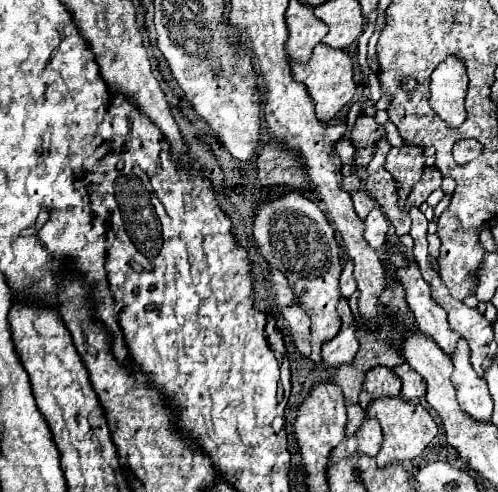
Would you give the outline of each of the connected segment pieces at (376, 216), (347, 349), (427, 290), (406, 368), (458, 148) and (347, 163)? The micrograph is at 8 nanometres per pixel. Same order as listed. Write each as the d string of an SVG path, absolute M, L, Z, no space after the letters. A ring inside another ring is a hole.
M373 208L373 212L363 220L365 222L365 240L369 242L371 248L381 248L381 244L385 244L387 240L387 220L383 216L383 212L379 208Z
M341 296L337 312L341 316L341 330L321 350L325 368L337 368L339 364L345 364L345 362L349 364L355 358L355 352L359 348L359 342L355 338L355 318L349 310L349 304L347 304L345 296Z
M413 258L409 262L411 266L395 270L393 276L397 276L397 280L407 288L407 304L417 318L419 332L431 336L445 354L451 354L461 340L461 334L451 330L447 324L447 312L431 296L431 286L423 280Z
M407 362L401 364L401 366L395 366L393 372L403 382L401 394L403 394L405 400L415 400L415 398L423 398L425 396L425 380Z
M463 139L455 143L452 153L456 161L465 165L481 155L482 146L474 139Z
M347 136L339 138L339 140L333 144L333 152L341 158L341 164L343 164L341 172L343 172L343 176L349 176L349 172L351 172L351 162L353 162L353 156L355 156L355 146L353 146L353 142L351 142Z

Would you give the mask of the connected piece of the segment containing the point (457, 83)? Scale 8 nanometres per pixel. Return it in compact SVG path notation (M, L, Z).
M449 56L431 74L429 106L451 128L459 128L465 120L463 96L467 92L467 82L467 68L459 56Z

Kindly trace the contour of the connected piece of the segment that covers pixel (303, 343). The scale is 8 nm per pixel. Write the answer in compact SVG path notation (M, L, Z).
M291 304L291 306L281 308L281 314L289 324L289 330L291 330L291 336L293 336L293 342L295 342L297 350L303 356L309 356L311 346L309 346L309 318L307 318L307 312L303 312L303 308L299 308L297 304Z

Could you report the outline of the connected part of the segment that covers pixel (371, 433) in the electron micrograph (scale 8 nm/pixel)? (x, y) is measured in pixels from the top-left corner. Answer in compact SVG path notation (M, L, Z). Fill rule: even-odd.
M365 412L359 430L353 436L345 436L345 440L333 450L333 460L341 460L351 452L375 456L381 448L381 440L383 440L383 434L381 434L379 420L369 418L369 414Z

